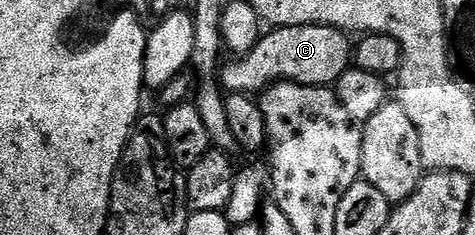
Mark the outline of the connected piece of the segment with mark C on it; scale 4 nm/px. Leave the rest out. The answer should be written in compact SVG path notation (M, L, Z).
M289 23L287 25L276 25L271 28L269 33L261 34L258 45L254 45L254 49L250 49L250 53L233 58L233 63L225 62L221 66L218 72L218 82L225 92L233 95L243 95L245 93L260 93L263 92L265 87L272 86L273 83L285 82L285 83L301 83L302 85L310 85L311 87L332 87L335 85L344 73L350 68L350 64L354 59L354 47L350 42L348 44L349 36L345 32L341 31L339 27L327 27L326 25L318 25L317 23Z

